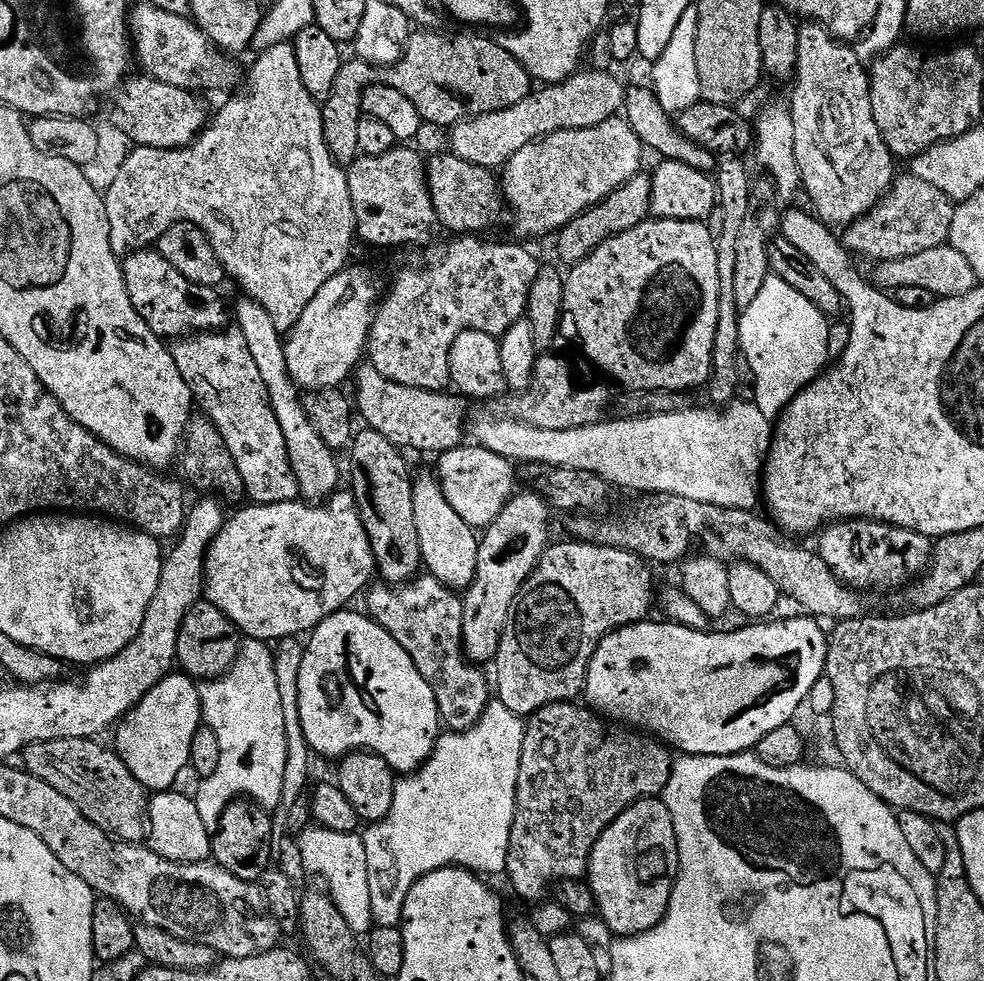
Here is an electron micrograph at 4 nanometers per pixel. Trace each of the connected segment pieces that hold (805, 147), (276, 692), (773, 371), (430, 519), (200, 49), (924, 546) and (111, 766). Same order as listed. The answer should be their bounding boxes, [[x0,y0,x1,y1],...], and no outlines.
[[790,22,897,226],[194,638,314,856],[740,274,830,421],[412,475,480,590],[130,4,241,94],[818,520,933,594],[22,738,150,844]]

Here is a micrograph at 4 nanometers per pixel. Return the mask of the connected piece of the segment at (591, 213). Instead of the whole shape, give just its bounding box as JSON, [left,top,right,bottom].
[555,174,651,266]

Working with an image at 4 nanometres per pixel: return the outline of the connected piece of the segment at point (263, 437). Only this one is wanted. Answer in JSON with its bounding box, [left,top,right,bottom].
[172,326,300,504]

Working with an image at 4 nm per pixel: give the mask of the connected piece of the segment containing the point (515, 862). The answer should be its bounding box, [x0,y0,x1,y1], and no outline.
[506,702,674,900]

